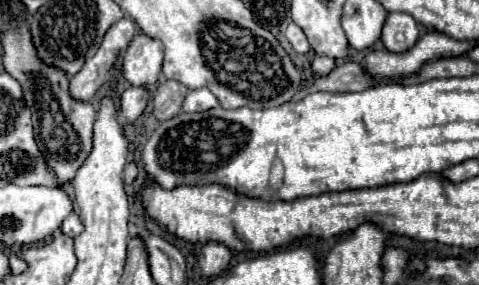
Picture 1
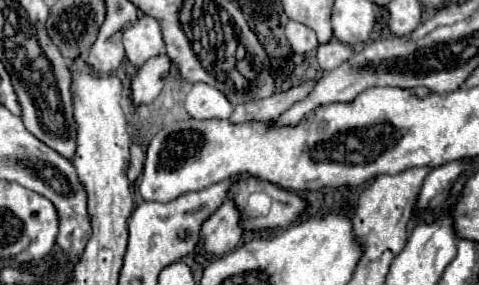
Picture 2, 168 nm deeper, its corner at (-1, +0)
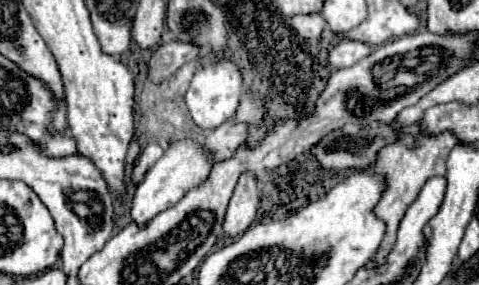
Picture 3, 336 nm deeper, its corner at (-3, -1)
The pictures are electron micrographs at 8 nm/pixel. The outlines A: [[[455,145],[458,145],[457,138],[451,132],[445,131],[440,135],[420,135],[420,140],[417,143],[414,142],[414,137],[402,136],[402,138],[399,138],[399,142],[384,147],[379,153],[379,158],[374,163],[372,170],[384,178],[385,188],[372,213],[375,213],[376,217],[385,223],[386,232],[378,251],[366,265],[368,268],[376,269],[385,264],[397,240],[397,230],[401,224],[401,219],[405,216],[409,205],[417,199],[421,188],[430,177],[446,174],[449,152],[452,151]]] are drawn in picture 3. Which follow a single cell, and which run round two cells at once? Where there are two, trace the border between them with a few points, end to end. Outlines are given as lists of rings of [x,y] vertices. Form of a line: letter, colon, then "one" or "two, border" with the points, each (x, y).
A: one

